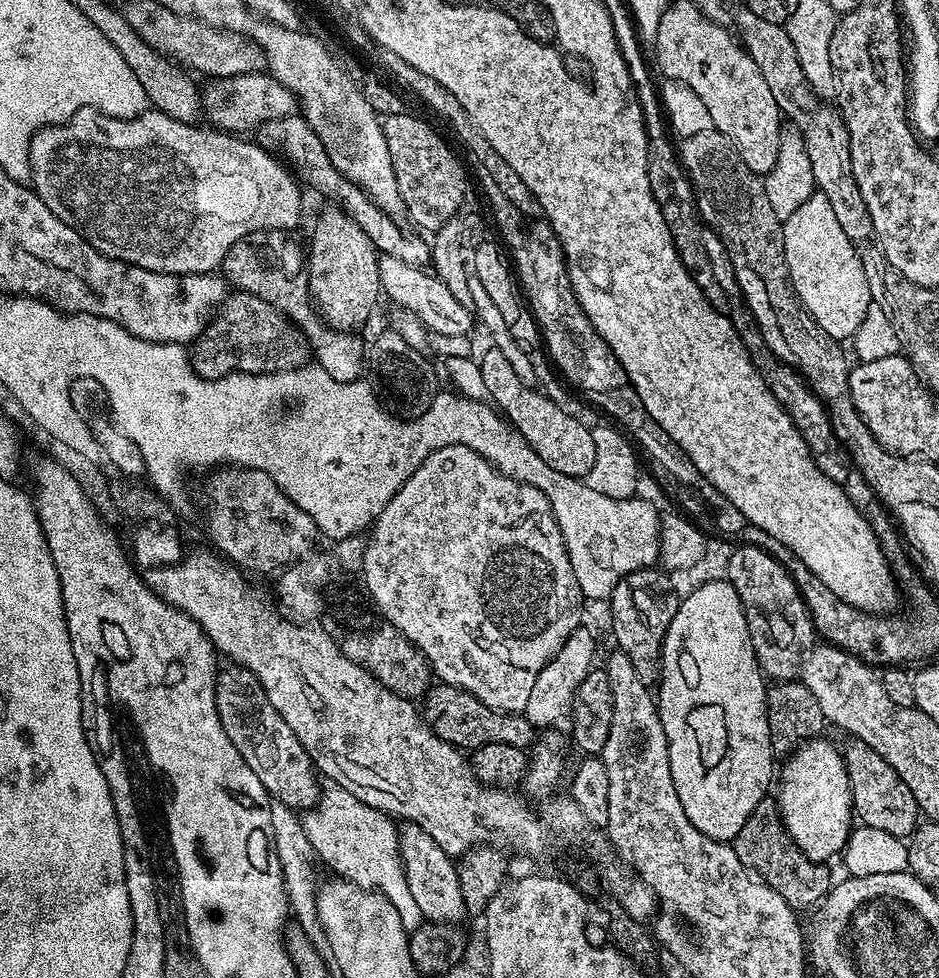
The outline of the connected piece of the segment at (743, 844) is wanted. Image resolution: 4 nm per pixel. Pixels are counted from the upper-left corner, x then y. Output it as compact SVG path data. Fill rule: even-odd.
M765 798L762 802L758 802L750 818L746 818L742 830L738 830L738 834L730 843L734 854L738 854L738 858L747 866L749 872L760 876L764 879L764 883L778 890L778 894L786 898L791 908L811 909L828 895L830 883L828 884L828 872L824 869L827 867L806 858L806 854L798 850L794 838L790 838L790 834L784 828L780 805L775 799Z

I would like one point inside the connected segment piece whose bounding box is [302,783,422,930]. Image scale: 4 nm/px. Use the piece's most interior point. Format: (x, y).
(359, 842)

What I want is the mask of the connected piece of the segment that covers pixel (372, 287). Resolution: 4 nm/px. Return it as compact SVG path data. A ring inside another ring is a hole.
M325 203L325 208L316 216L316 225L312 228L312 249L306 252L308 266L308 289L312 295L312 302L316 311L327 320L332 328L341 330L360 330L364 323L372 316L376 303L382 300L379 282L379 260L375 246L366 238L362 226L354 222L337 204Z

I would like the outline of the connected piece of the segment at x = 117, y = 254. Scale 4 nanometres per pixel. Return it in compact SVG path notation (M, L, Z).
M79 108L65 124L50 124L46 128L36 129L36 133L32 135L28 151L32 167L31 187L42 198L42 202L46 202L46 206L50 206L53 214L62 218L62 222L66 222L66 226L70 226L78 234L82 234L82 238L86 238L86 242L94 245L104 256L134 266L142 266L142 270L154 270L175 276L197 276L203 272L215 273L223 265L230 246L234 246L234 242L238 242L247 232L266 232L269 228L292 230L292 227L300 220L301 185L293 178L289 169L279 159L274 158L273 153L267 152L251 139L200 127L183 124L155 110L149 110L142 113L141 116L123 120L107 116L105 112L100 112L97 108Z

